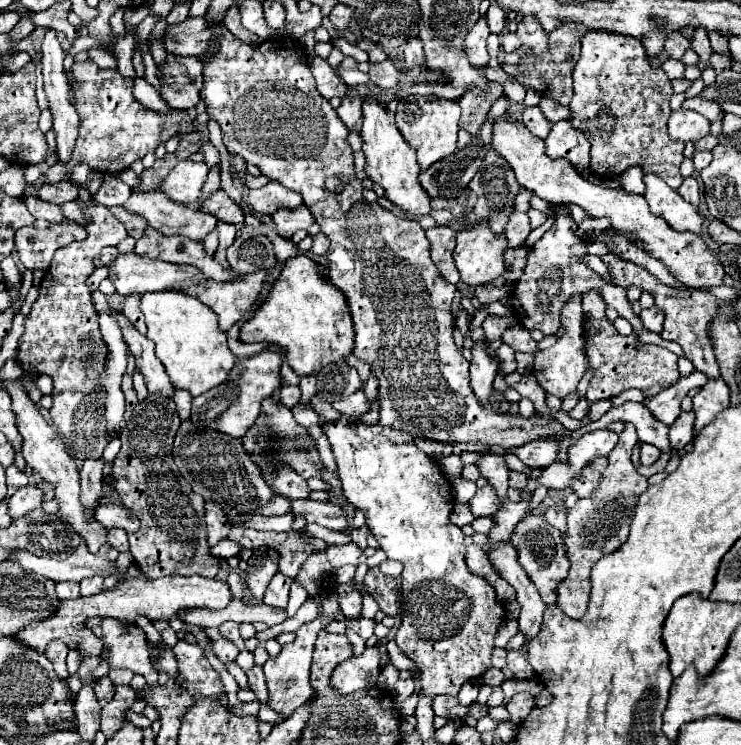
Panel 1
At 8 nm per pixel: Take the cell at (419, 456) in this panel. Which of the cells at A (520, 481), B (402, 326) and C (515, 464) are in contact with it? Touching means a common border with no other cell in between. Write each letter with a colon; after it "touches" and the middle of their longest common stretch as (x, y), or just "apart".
A: apart
B: touches (393, 427)
C: apart

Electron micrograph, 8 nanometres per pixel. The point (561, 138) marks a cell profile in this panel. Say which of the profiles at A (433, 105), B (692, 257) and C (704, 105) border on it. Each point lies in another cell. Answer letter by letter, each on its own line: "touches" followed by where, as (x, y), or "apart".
A: apart
B: touches (554, 158)
C: apart

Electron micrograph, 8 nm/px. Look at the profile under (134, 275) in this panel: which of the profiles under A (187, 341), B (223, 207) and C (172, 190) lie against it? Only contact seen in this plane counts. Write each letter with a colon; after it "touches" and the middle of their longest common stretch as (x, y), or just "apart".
A: touches (155, 291)
B: apart
C: apart

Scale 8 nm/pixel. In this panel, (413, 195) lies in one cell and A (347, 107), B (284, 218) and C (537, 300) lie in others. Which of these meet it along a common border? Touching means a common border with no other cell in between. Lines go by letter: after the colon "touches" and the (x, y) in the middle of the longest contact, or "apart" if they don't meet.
A: touches (362, 108)
B: apart
C: apart

